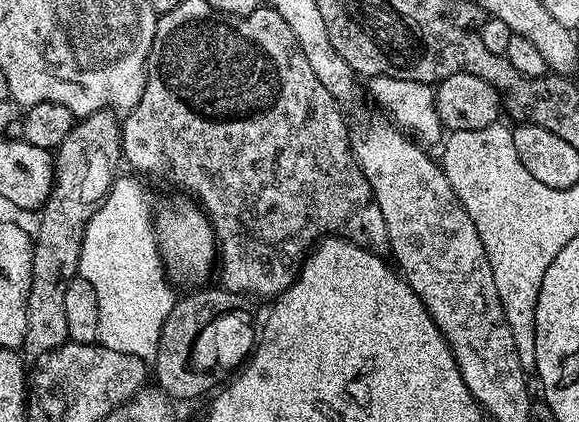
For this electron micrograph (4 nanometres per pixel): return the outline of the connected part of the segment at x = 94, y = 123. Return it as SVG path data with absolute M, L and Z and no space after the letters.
M111 110L99 111L83 116L73 122L70 133L66 133L66 141L54 152L56 178L52 180L52 192L39 212L40 224L34 230L32 244L32 284L26 309L26 337L22 348L23 354L43 357L56 351L62 344L69 342L66 329L66 285L77 278L80 267L80 240L84 237L84 229L94 217L94 213L104 204L114 180L117 178L116 159L122 155L122 123Z

